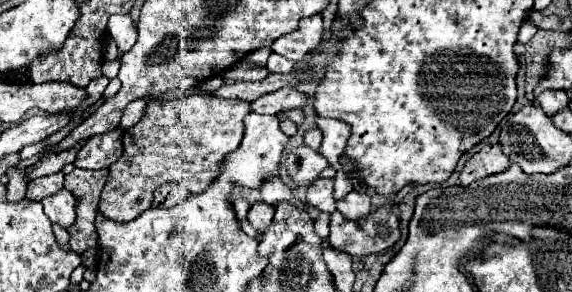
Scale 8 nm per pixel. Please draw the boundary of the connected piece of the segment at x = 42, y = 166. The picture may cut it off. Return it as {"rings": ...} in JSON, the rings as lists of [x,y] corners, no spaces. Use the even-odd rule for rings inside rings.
{"rings":[[[82,142],[70,150],[64,150],[64,152],[58,152],[58,154],[50,154],[48,158],[40,160],[32,170],[30,170],[30,180],[34,178],[40,178],[40,176],[48,176],[48,174],[54,174],[54,172],[60,172],[62,166],[70,164],[76,160],[76,150],[82,146]]]}

